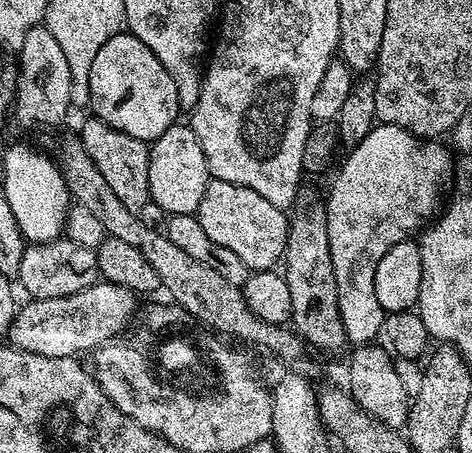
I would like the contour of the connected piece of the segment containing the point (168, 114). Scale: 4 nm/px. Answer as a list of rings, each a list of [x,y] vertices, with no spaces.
[[[132,34],[111,37],[99,54],[95,54],[95,62],[91,62],[89,104],[96,119],[146,142],[158,140],[178,119],[179,113],[171,74],[167,74],[163,62],[155,58],[152,50]]]

